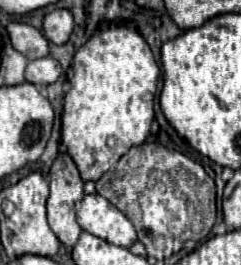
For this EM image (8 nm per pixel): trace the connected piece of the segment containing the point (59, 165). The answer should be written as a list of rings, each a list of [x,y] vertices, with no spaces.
[[[59,154],[49,172],[51,194],[47,200],[47,218],[55,236],[73,248],[79,240],[81,228],[75,220],[75,202],[83,198],[83,180],[69,154]]]

